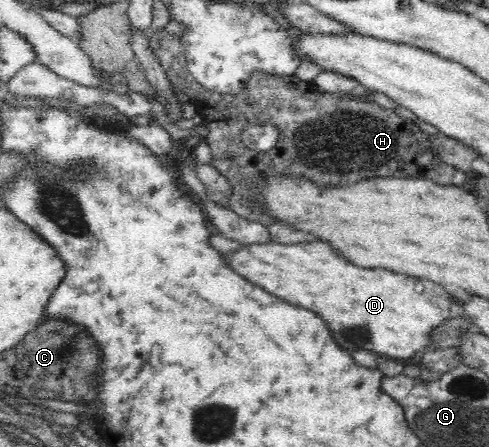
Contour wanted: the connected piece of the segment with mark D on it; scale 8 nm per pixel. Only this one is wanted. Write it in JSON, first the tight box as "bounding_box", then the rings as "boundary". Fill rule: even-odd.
{"bounding_box":[225,239,456,361],"boundary":[[[318,239],[307,243],[269,241],[243,245],[225,255],[229,266],[251,284],[321,316],[333,340],[348,352],[361,348],[403,361],[428,346],[433,327],[454,316],[456,297],[441,285],[383,267],[361,268],[336,254],[329,243]]]}

